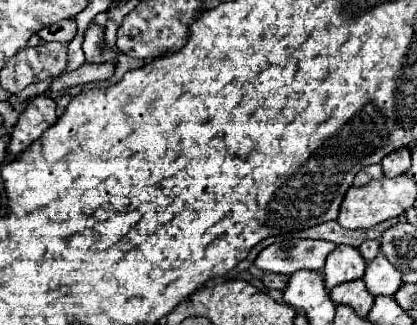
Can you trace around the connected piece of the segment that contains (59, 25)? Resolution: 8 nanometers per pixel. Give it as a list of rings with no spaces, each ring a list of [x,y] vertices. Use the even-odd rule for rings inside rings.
[[[66,18],[60,22],[54,22],[52,26],[46,26],[38,32],[38,36],[42,40],[60,40],[60,42],[70,42],[76,36],[76,20],[74,18]]]

